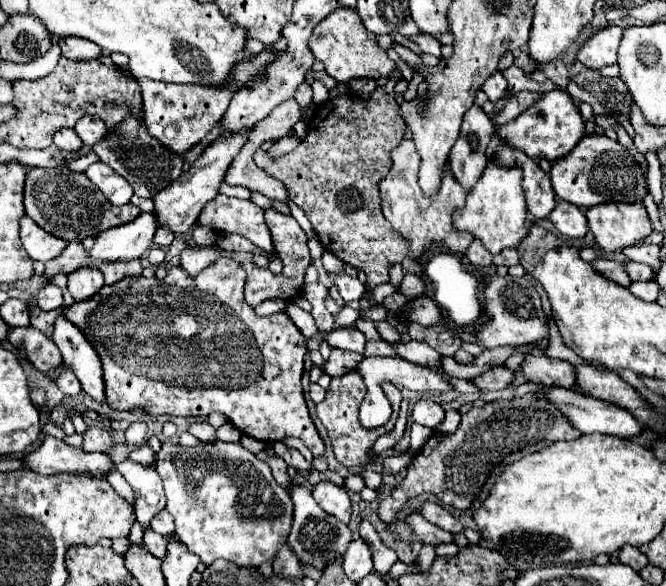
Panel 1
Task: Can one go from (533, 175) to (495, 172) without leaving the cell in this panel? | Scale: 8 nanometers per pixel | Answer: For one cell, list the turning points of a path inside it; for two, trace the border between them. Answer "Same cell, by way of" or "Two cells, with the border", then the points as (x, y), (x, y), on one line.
Two cells, with the border (492, 156), (507, 166), (517, 165), (522, 168), (521, 184), (525, 193), (525, 202), (529, 215)

